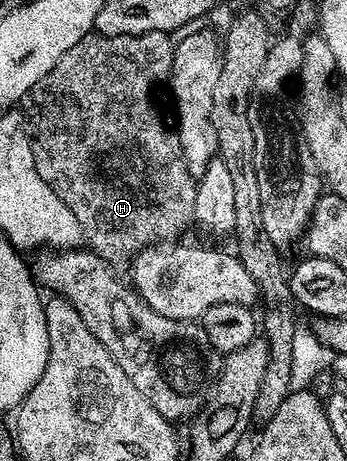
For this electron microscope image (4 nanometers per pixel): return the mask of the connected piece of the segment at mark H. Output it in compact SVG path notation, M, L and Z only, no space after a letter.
M143 32L133 36L102 36L99 34L89 34L83 36L78 43L70 46L62 58L42 78L33 88L28 91L26 97L26 116L30 121L30 135L34 141L36 150L36 169L38 174L52 187L54 194L74 210L78 222L82 226L84 244L97 256L101 256L107 264L119 266L127 265L135 257L137 252L143 252L145 248L150 248L155 244L165 242L176 242L181 239L184 227L194 220L194 198L196 197L197 177L186 166L180 139L176 137L175 131L171 127L164 125L164 120L158 113L152 112L152 107L156 104L156 91L160 88L160 83L167 81L172 74L172 49L171 38L166 32Z

